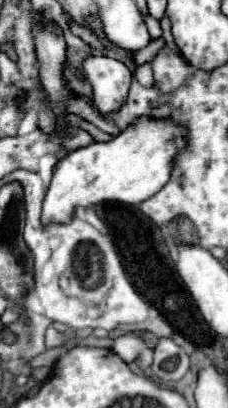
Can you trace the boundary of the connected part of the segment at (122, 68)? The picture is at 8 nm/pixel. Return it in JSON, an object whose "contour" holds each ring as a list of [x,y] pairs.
{"contour":[[[87,57],[83,75],[93,87],[93,105],[99,113],[115,113],[125,105],[133,79],[125,63],[111,57]]]}

